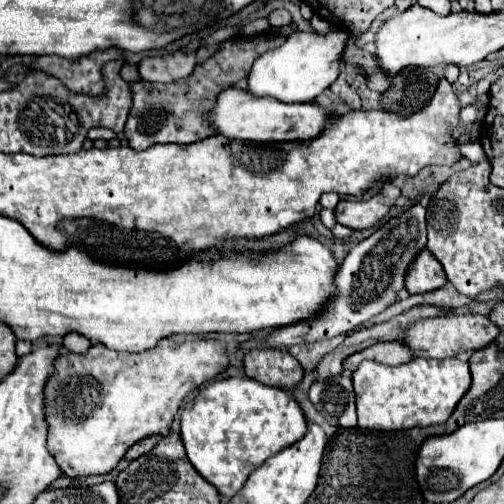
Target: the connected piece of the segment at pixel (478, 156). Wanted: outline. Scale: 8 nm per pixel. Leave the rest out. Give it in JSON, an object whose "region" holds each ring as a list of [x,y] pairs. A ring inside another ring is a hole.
{"region":[[[464,143],[462,147],[460,147],[460,155],[464,157],[464,159],[470,159],[472,163],[482,163],[482,161],[486,161],[486,153],[484,153],[484,149],[482,149],[482,145],[480,143]]]}

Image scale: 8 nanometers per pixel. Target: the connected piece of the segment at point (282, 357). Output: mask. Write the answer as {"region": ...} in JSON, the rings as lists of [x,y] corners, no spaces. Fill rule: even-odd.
{"region":[[[252,349],[244,355],[244,371],[250,379],[256,379],[264,385],[280,387],[280,389],[294,389],[302,377],[302,365],[282,349]]]}

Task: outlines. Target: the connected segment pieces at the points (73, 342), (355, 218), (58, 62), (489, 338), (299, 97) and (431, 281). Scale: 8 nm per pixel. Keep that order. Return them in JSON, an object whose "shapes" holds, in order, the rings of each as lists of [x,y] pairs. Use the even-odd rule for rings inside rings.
{"shapes":[[[[68,333],[68,335],[64,337],[64,347],[66,347],[68,351],[72,351],[72,353],[86,353],[90,345],[92,345],[90,339],[78,337],[76,333]]],[[[386,181],[380,191],[364,201],[350,201],[340,199],[340,203],[334,209],[336,221],[340,225],[346,225],[350,229],[368,229],[376,225],[394,205],[394,201],[400,197],[400,189],[392,185],[392,181]]],[[[118,49],[94,51],[94,53],[88,53],[80,59],[76,59],[76,61],[46,55],[46,57],[36,59],[34,69],[58,77],[74,93],[86,93],[86,95],[96,97],[96,95],[102,95],[102,89],[104,89],[100,69],[104,63],[108,63],[112,59],[122,61]]],[[[466,313],[466,315],[442,315],[434,319],[420,319],[420,323],[414,323],[406,329],[404,343],[412,349],[416,357],[434,357],[434,359],[446,359],[456,357],[462,351],[478,351],[482,347],[488,347],[498,337],[500,329],[494,327],[494,323],[478,313]]],[[[332,29],[326,35],[296,31],[284,45],[274,47],[260,55],[248,75],[248,91],[254,95],[270,95],[284,103],[314,101],[326,87],[330,87],[340,73],[340,59],[350,33],[344,29]]],[[[422,249],[422,255],[416,255],[414,263],[410,263],[406,271],[406,289],[410,293],[426,293],[442,287],[446,283],[446,275],[438,259],[428,251]]]]}

